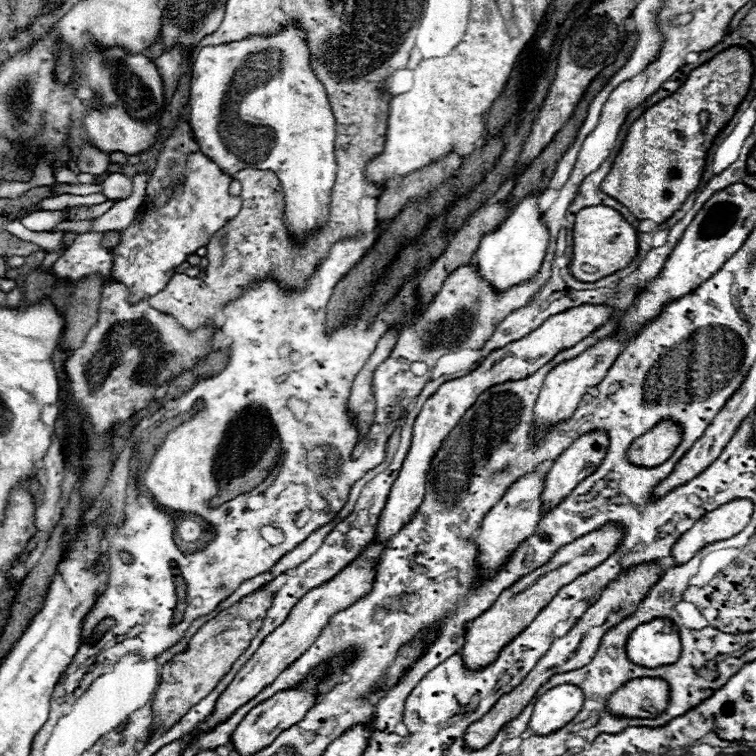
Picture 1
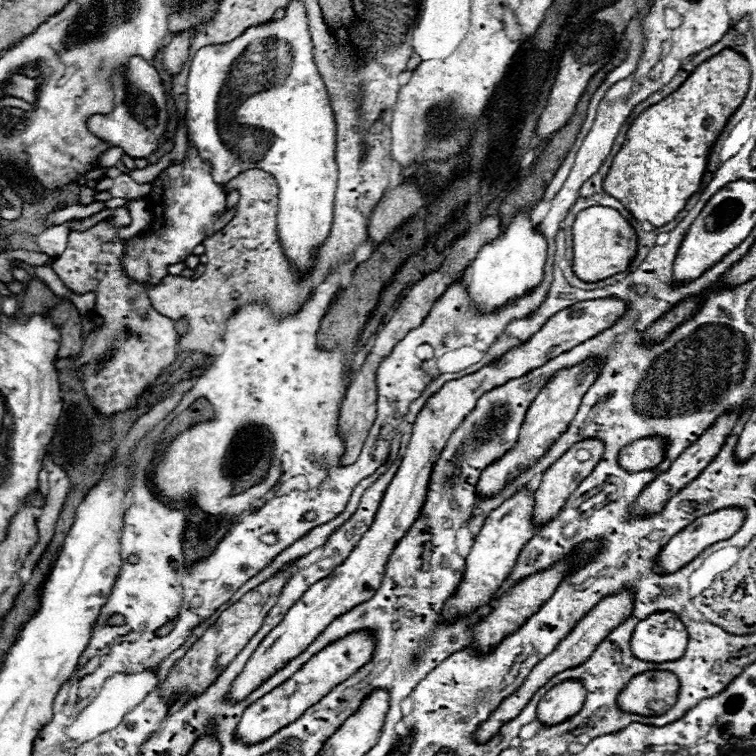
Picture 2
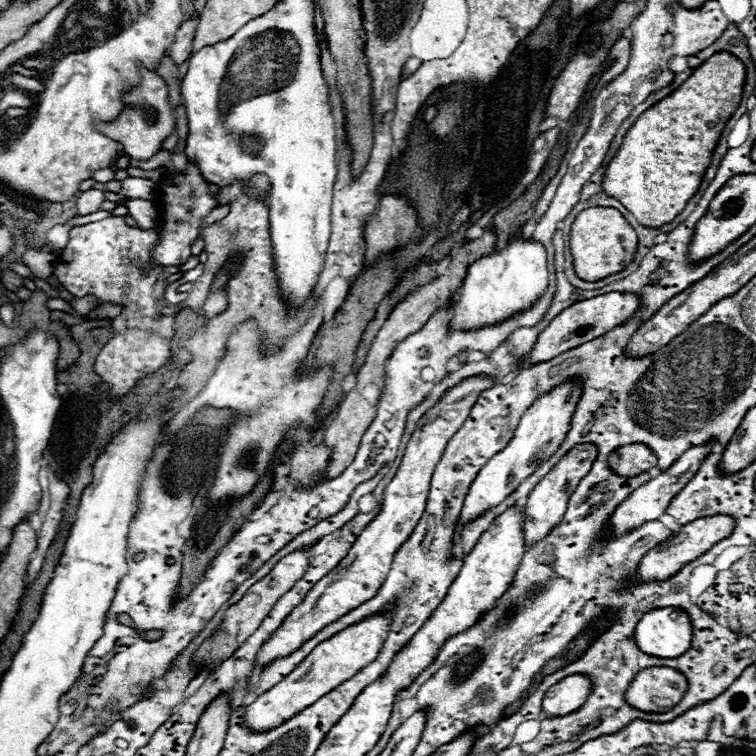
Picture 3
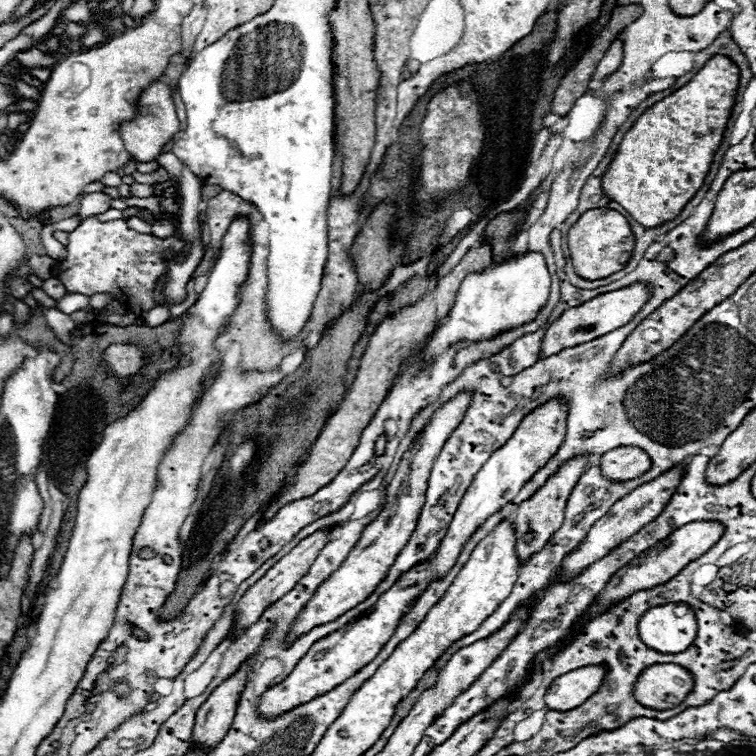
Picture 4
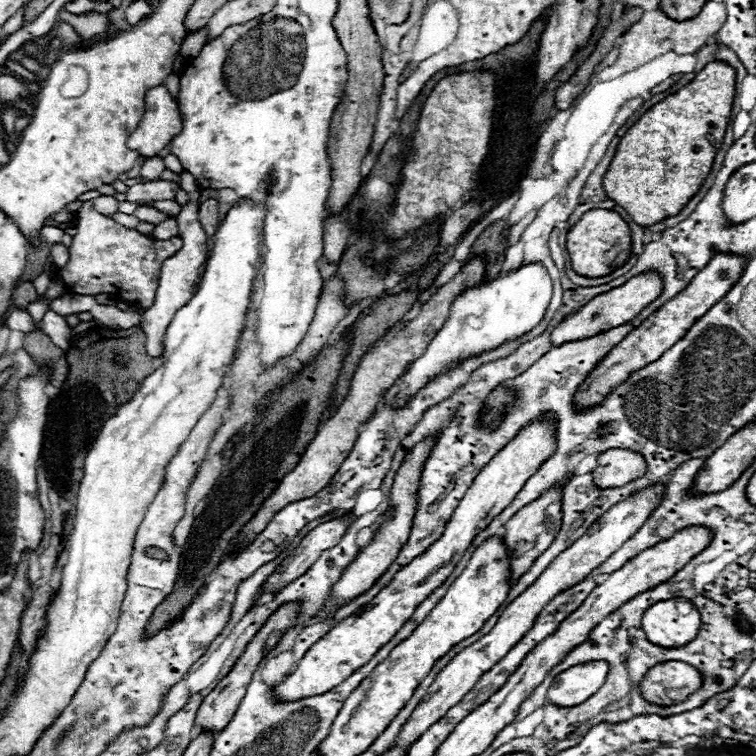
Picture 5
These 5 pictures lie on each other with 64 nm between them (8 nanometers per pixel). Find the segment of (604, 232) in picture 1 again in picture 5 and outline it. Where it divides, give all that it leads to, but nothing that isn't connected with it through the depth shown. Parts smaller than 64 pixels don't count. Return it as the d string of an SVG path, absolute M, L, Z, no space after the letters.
M588 210L568 232L566 246L570 252L572 268L586 278L602 278L612 274L616 268L620 268L628 258L632 250L632 234L624 218L614 210Z

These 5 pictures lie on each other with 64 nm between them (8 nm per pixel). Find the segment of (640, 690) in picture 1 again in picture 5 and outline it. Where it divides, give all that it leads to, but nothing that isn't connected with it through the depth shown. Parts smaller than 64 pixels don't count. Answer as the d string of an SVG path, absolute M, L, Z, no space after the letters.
M666 662L646 672L640 682L640 694L650 704L674 706L686 700L690 692L696 692L698 684L702 684L702 678L696 668L690 668L690 664Z

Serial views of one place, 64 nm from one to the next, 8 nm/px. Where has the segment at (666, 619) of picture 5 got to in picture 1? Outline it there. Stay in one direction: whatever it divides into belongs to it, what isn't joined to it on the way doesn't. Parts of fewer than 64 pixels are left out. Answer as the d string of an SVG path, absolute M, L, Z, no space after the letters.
M652 620L640 624L626 642L628 658L642 668L674 664L680 658L678 628L670 620Z

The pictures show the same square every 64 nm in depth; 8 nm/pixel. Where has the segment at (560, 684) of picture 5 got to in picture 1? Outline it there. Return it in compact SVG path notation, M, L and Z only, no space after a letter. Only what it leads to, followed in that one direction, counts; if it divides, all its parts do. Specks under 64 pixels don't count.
M572 684L556 686L538 698L532 718L528 722L528 730L532 730L532 734L536 736L556 732L580 712L582 704L584 694L580 688Z

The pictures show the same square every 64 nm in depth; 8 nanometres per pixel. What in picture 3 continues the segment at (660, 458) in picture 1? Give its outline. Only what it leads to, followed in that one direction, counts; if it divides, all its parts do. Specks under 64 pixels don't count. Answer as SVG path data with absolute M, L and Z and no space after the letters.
M628 444L610 454L608 462L610 468L618 472L618 476L638 476L638 472L654 468L658 464L658 458L646 444Z

